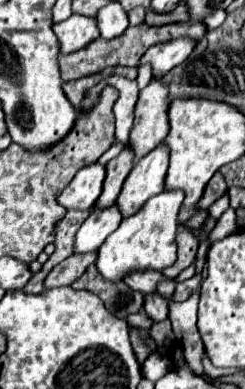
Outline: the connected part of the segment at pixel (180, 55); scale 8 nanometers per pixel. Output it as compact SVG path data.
M176 39L172 43L154 45L142 55L138 67L150 65L152 67L152 75L154 77L162 77L172 67L176 67L178 63L184 63L188 59L188 55L192 53L194 45L196 45L196 41L192 41L192 39Z

